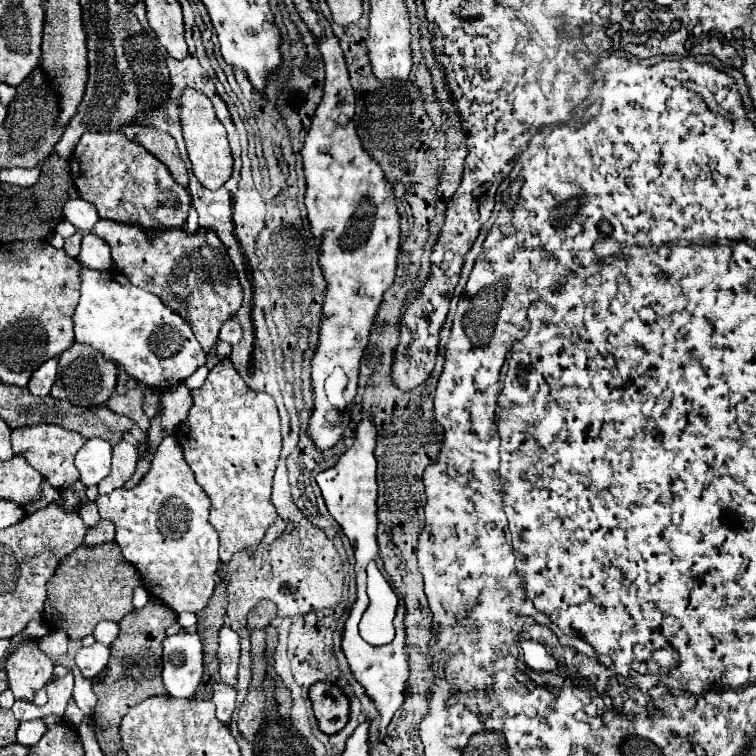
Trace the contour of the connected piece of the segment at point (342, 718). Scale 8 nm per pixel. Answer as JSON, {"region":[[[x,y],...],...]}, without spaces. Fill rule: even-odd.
{"region":[[[319,681],[311,685],[309,699],[313,701],[313,713],[323,733],[335,735],[345,727],[349,719],[349,699],[339,687]]]}

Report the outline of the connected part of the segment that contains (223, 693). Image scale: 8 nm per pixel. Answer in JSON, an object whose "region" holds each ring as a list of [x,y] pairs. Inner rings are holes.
{"region":[[[215,683],[213,685],[213,703],[217,707],[217,719],[221,723],[229,723],[231,719],[231,713],[235,711],[237,707],[237,701],[235,701],[235,695],[237,691],[231,687],[231,685],[225,685],[225,683]]]}

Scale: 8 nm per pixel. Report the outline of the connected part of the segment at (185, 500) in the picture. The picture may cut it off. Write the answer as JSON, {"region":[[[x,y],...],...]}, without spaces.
{"region":[[[173,435],[161,441],[147,475],[139,481],[137,487],[129,491],[117,489],[109,495],[99,495],[95,503],[99,507],[99,515],[115,523],[117,527],[115,541],[119,543],[123,557],[139,571],[147,593],[159,597],[177,615],[183,611],[197,613],[207,605],[217,585],[217,569],[221,565],[219,553],[217,553],[219,539],[217,539],[215,527],[207,521],[209,507],[211,507],[209,497],[205,495],[205,491],[201,491],[201,487],[197,487],[193,479],[193,471],[185,463],[181,455],[181,447],[177,447],[177,439],[173,439]]]}

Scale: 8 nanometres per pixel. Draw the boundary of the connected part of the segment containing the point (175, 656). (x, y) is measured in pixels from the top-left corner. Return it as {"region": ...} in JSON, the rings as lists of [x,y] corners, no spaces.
{"region":[[[177,633],[163,641],[163,683],[171,697],[191,699],[203,675],[203,643],[197,633]]]}

